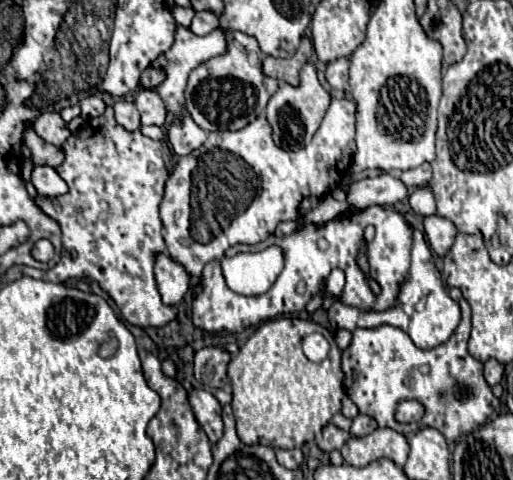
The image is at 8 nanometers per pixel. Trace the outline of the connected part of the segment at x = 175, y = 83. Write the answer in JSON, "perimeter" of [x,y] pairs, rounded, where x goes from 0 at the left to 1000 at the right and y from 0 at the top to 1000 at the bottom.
{"perimeter":[[[345,50],[341,92],[333,96],[329,108],[314,113],[314,117],[298,129],[302,142],[322,146],[322,171],[318,171],[314,179],[306,179],[302,188],[306,188],[310,200],[322,208],[322,221],[326,221],[329,233],[353,238],[353,221],[361,217],[357,192],[361,192],[361,175],[365,175],[368,150],[372,150],[384,133],[392,133],[392,129],[400,129],[400,125],[407,125],[407,121],[415,121],[415,117],[435,113],[439,100],[442,100],[442,92],[439,92],[439,75],[435,75],[431,63],[419,63],[419,67],[404,71],[404,75],[380,75],[372,63],[365,63],[365,58],[357,58],[357,54]]]}

